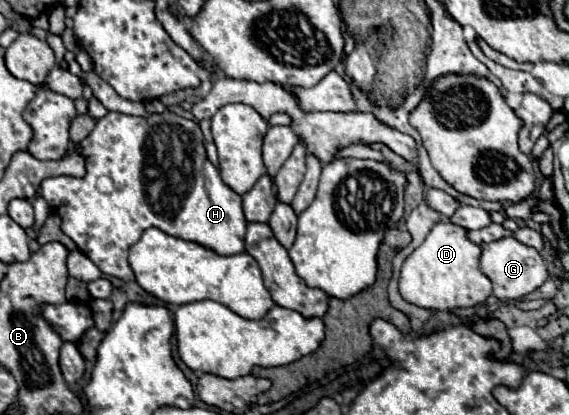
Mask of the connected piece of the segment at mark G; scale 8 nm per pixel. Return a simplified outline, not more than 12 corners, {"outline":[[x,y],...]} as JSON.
{"outline":[[513,237],[483,243],[479,269],[499,299],[549,277],[541,253]]}

